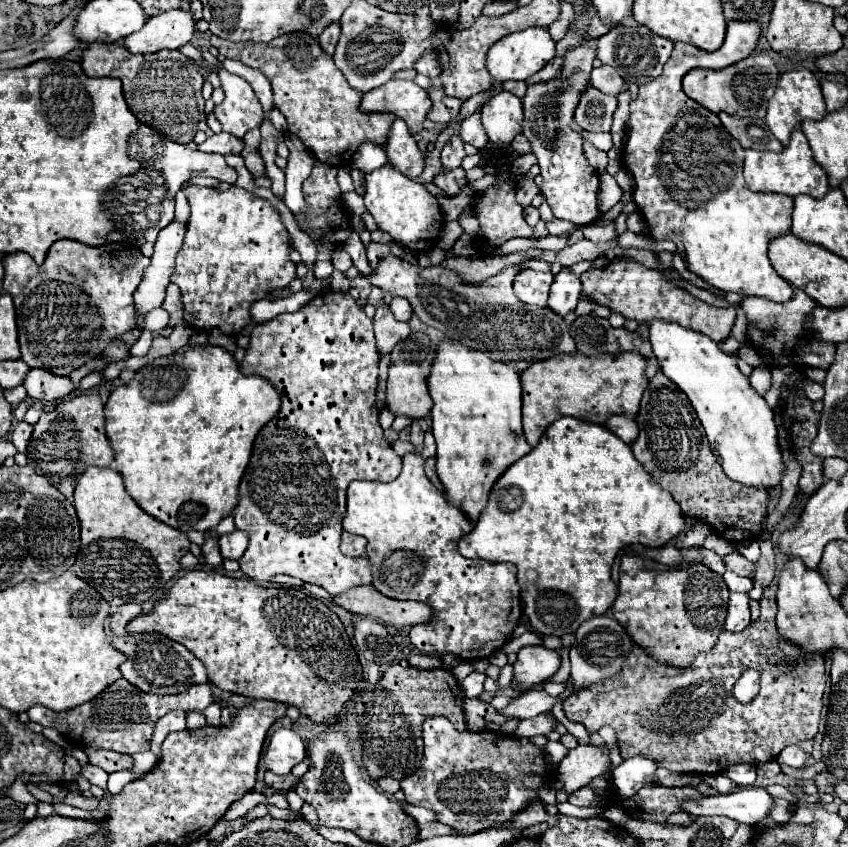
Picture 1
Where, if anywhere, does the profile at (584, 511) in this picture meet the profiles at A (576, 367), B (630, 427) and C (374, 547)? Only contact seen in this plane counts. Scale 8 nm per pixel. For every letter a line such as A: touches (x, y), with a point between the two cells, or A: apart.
A: touches (571, 417)
B: touches (616, 435)
C: touches (493, 563)

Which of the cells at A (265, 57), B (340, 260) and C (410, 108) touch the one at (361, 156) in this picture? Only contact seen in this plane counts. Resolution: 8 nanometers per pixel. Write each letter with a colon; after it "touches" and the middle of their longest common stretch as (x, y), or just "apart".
A: touches (360, 145)
B: apart
C: apart

